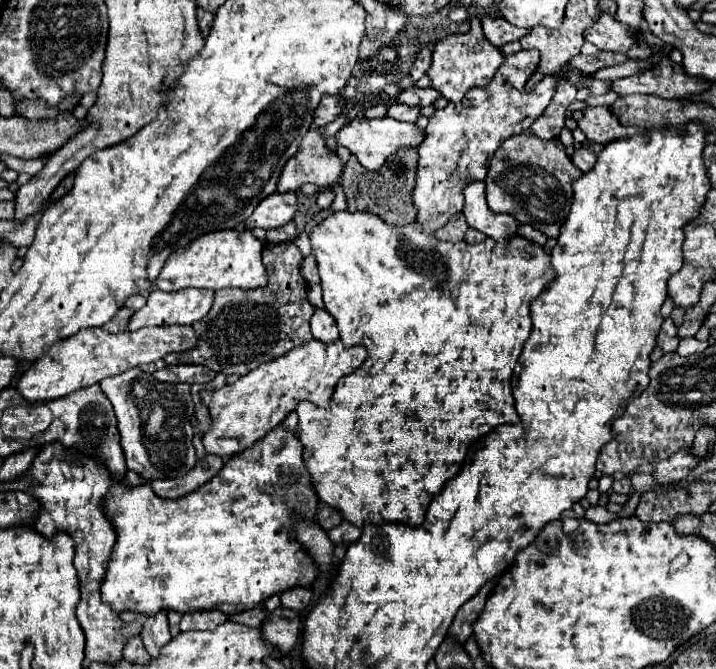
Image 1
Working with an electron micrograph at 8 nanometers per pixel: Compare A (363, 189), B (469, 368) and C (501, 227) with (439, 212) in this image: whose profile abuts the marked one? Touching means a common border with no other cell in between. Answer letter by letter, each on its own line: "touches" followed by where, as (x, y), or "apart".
A: touches (414, 186)
B: touches (422, 230)
C: touches (465, 187)

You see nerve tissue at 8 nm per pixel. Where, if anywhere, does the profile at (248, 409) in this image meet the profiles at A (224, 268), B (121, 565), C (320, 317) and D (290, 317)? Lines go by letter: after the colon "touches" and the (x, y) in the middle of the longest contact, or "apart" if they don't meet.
A: apart
B: touches (261, 437)
C: touches (325, 341)
D: touches (276, 357)

